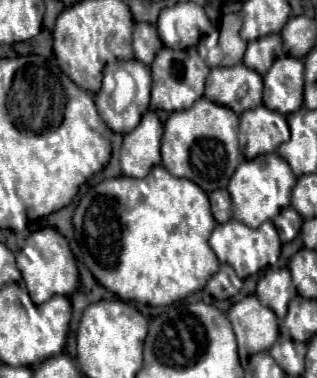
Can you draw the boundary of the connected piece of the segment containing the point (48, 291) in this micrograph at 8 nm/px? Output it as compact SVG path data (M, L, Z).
M48 226L48 228L32 232L26 238L24 248L16 254L16 262L18 262L18 268L22 272L22 278L26 282L26 288L30 292L30 298L34 300L34 304L42 304L56 294L70 296L78 286L76 260L70 252L68 240L56 228Z

